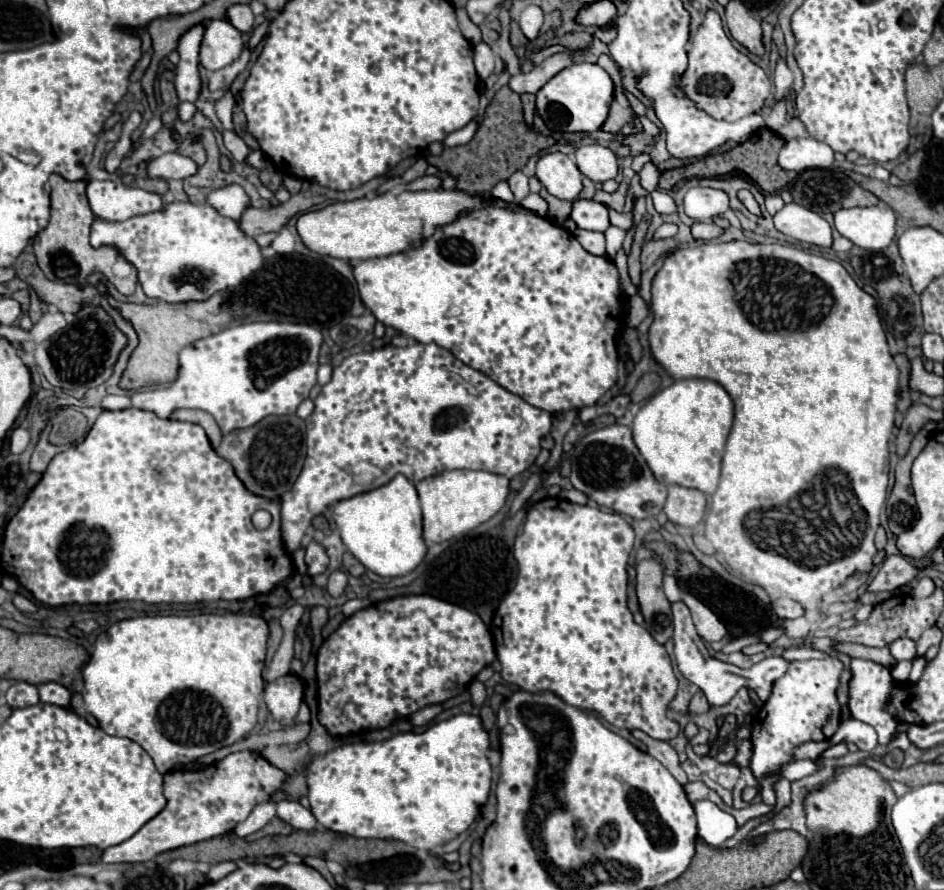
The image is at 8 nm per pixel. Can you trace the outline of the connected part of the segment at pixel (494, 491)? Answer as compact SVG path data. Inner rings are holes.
M449 470L417 484L417 494L423 508L423 536L427 542L445 542L453 536L469 532L493 518L507 502L509 480L493 472Z

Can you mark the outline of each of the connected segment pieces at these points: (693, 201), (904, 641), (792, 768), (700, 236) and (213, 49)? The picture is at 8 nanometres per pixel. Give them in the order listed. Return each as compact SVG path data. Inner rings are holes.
M691 188L685 194L683 208L693 220L709 220L729 210L729 196L715 188Z
M899 638L895 640L889 650L893 652L893 658L899 662L899 660L913 660L915 654L917 654L917 644L915 640L909 640L909 638Z
M797 760L797 762L789 764L789 768L785 768L785 778L787 780L799 780L803 776L817 772L817 768L819 768L817 760Z
M693 222L691 234L693 234L695 240L701 242L701 240L715 240L715 238L719 238L723 234L723 230L717 224L713 224L713 222Z
M211 20L205 28L203 44L201 44L201 64L207 70L221 70L235 62L243 52L243 36L241 32L225 22Z

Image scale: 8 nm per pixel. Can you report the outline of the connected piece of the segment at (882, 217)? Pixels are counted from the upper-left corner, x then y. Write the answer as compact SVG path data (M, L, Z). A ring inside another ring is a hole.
M849 208L835 214L835 228L841 236L849 238L855 246L865 250L875 250L877 244L883 244L885 238L895 238L897 230L897 212L891 208L879 210L871 208Z

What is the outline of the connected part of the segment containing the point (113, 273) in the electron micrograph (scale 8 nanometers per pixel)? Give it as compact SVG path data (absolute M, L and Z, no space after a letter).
M57 174L49 178L51 184L51 220L45 230L41 230L33 240L33 250L37 256L37 264L43 274L53 282L73 282L75 286L87 286L87 278L93 272L101 272L119 292L131 296L137 286L137 272L131 268L115 248L95 250L89 244L89 230L95 220L87 194L85 182L69 182Z

